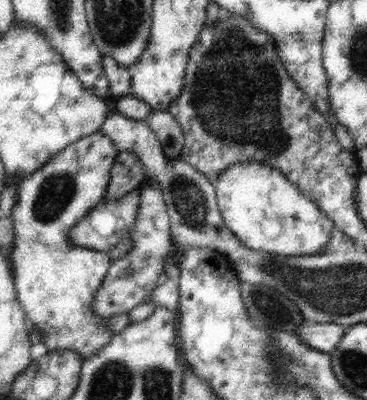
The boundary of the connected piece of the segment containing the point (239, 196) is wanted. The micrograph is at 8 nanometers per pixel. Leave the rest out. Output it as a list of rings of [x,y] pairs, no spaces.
[[[237,162],[212,180],[222,220],[239,242],[250,250],[290,257],[314,254],[321,251],[336,229],[333,221],[313,200],[300,194],[295,184],[267,162]]]

